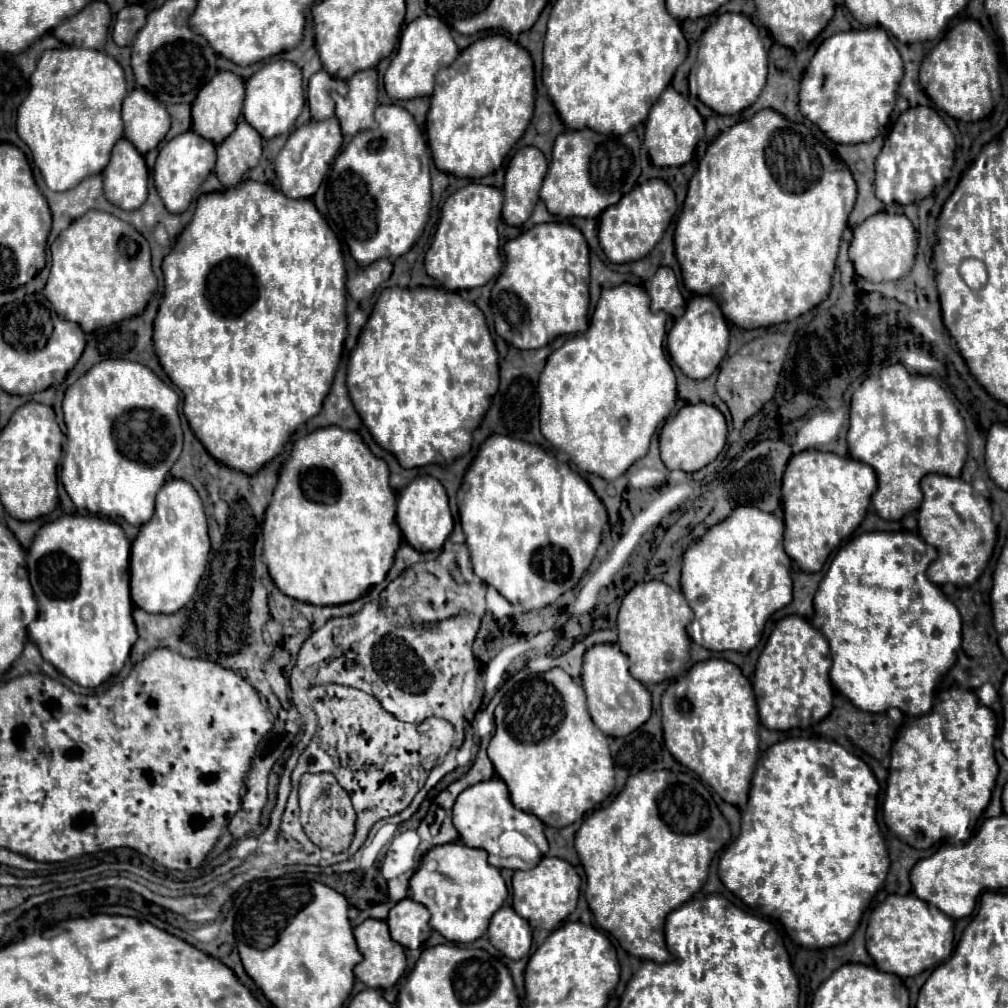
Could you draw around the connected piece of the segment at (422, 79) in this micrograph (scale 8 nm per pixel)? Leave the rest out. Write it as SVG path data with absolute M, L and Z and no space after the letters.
M421 15L411 21L405 31L401 33L397 55L391 59L391 65L385 73L385 89L387 95L395 101L413 99L413 97L427 97L433 93L433 79L435 73L453 63L459 55L459 47L451 37L451 29L437 17Z

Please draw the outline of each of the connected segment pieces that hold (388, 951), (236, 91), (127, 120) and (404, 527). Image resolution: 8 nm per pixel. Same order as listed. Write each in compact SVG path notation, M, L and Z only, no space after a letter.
M365 919L361 925L355 927L355 939L357 939L357 947L363 955L363 961L355 967L355 975L371 989L393 987L397 983L397 979L403 975L403 971L407 967L407 959L405 959L405 949L391 939L387 923L379 921L379 919Z
M219 71L199 91L199 95L193 103L193 131L199 133L201 137L213 141L215 145L219 145L227 135L233 133L233 127L237 125L237 119L241 115L243 97L245 97L245 81L231 71Z
M133 89L123 101L125 139L129 139L143 155L155 149L167 135L171 119L167 109L145 89Z
M429 475L415 477L399 495L397 525L403 533L403 539L413 549L417 549L419 553L441 549L445 539L449 537L449 533L453 531L453 517L451 517L451 511L449 511L445 487L435 477L429 477Z

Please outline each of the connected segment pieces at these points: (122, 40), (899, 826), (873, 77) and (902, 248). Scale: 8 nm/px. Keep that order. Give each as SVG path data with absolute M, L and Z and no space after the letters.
M125 5L117 17L115 17L115 27L113 27L113 39L117 45L131 45L137 31L145 25L147 11L141 5Z
M943 691L929 713L903 725L897 735L883 803L885 825L915 849L971 839L999 773L993 749L995 735L995 713L981 705L975 691Z
M871 27L835 33L821 43L805 69L799 91L799 109L835 143L871 141L889 121L901 77L903 61L885 29Z
M879 211L853 229L849 257L855 265L857 275L865 277L867 281L881 283L881 281L897 281L903 275L907 275L915 261L915 249L917 249L917 233L911 221L905 215L889 215L885 211Z

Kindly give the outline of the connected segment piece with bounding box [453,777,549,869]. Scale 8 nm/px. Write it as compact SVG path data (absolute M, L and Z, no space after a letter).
M493 777L489 781L479 781L471 787L467 787L463 793L459 793L457 801L455 801L455 807L453 807L453 825L455 829L459 831L461 835L461 841L467 845L467 847L477 847L477 849L485 849L489 853L489 863L495 865L495 867L507 867L507 869L515 869L515 859L499 859L499 845L497 845L497 839L503 831L509 831L509 829L517 829L521 831L525 837L529 837L533 843L537 843L537 847L541 849L543 855L547 855L549 851L549 843L545 839L545 833L543 833L543 823L539 817L531 815L531 813L525 813L521 809L517 809L513 803L511 803L511 797L509 797L509 791L507 791L507 785L503 779L499 777Z

